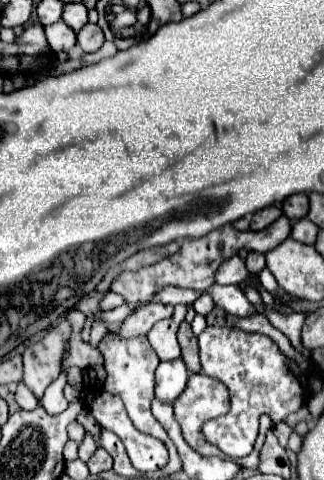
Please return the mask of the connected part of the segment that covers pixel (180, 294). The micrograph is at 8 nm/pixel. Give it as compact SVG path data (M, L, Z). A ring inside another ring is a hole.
M168 285L160 291L160 297L152 297L152 303L172 303L172 305L178 305L178 303L192 303L200 297L202 293L196 293L194 289L180 289L180 287L174 287L174 285Z

